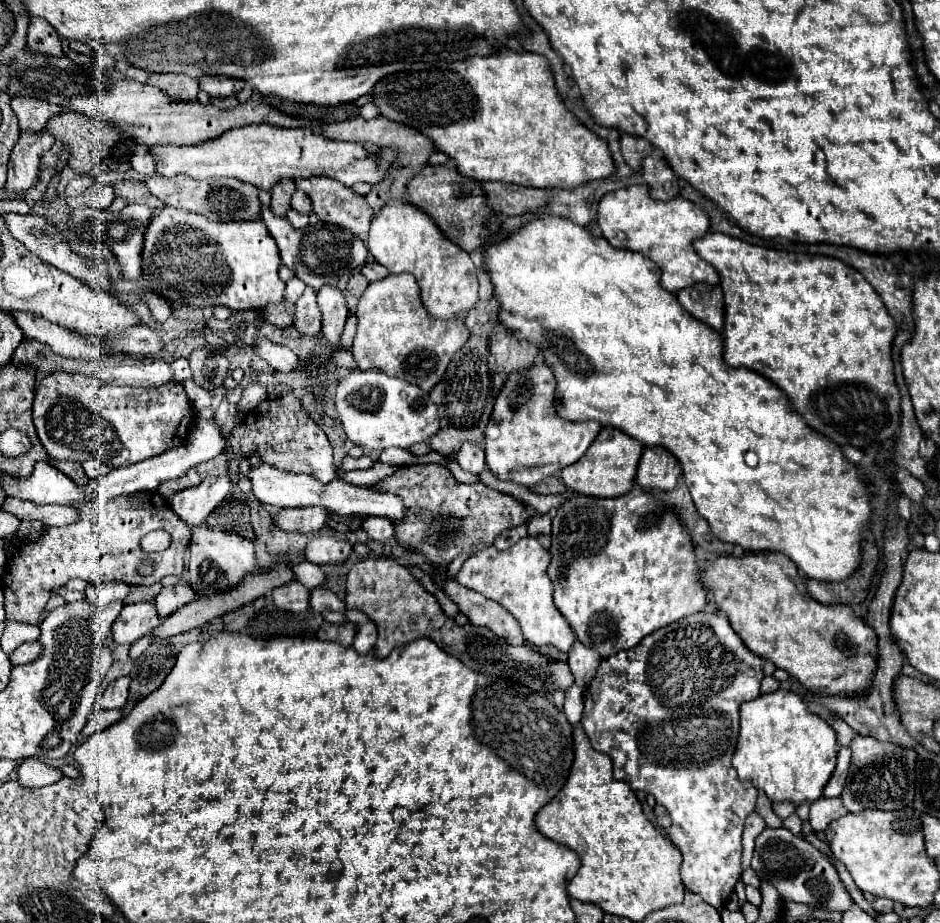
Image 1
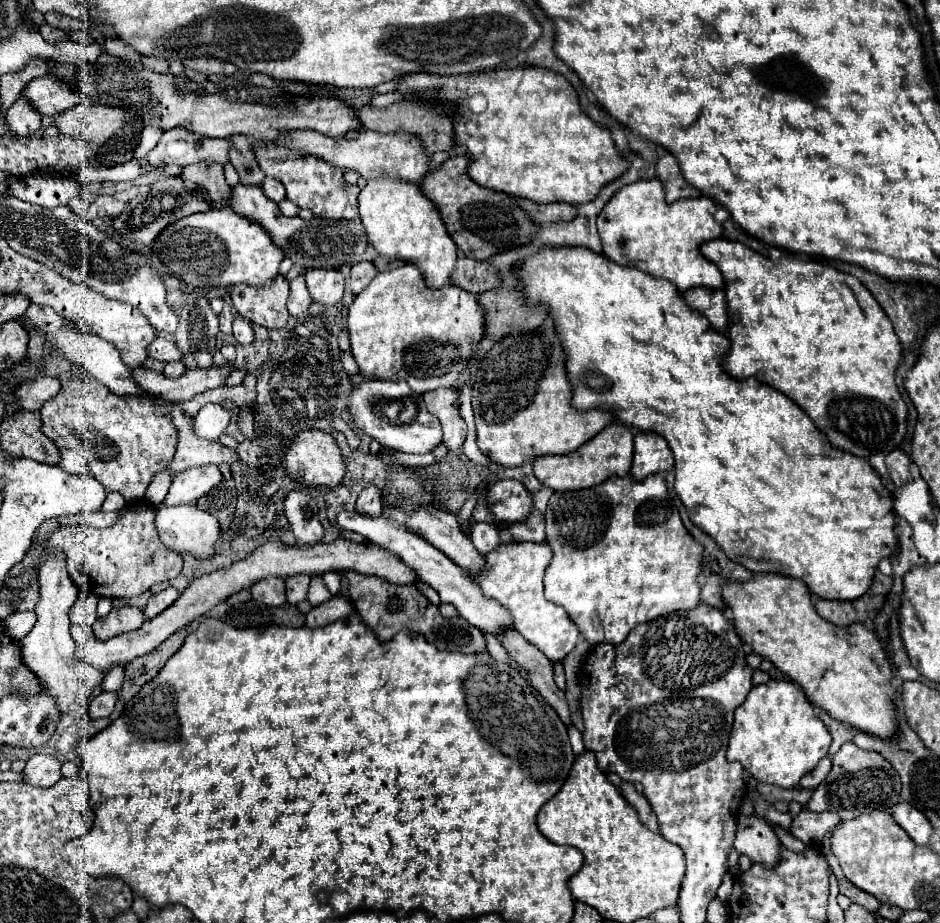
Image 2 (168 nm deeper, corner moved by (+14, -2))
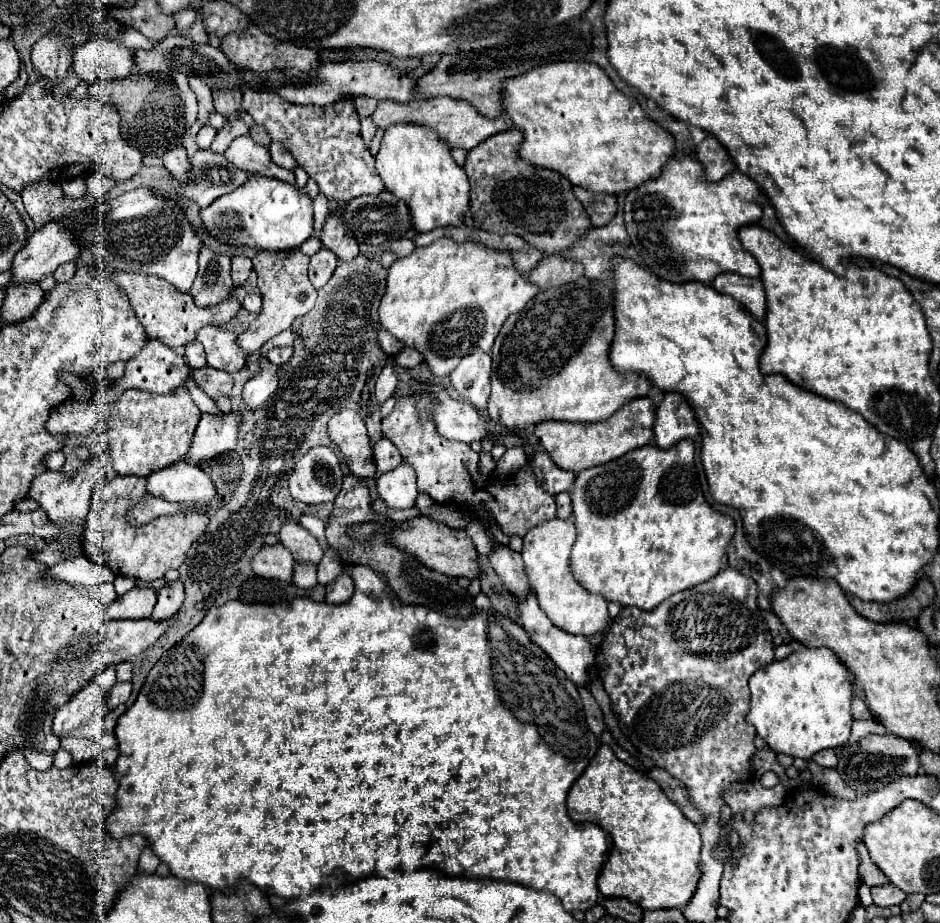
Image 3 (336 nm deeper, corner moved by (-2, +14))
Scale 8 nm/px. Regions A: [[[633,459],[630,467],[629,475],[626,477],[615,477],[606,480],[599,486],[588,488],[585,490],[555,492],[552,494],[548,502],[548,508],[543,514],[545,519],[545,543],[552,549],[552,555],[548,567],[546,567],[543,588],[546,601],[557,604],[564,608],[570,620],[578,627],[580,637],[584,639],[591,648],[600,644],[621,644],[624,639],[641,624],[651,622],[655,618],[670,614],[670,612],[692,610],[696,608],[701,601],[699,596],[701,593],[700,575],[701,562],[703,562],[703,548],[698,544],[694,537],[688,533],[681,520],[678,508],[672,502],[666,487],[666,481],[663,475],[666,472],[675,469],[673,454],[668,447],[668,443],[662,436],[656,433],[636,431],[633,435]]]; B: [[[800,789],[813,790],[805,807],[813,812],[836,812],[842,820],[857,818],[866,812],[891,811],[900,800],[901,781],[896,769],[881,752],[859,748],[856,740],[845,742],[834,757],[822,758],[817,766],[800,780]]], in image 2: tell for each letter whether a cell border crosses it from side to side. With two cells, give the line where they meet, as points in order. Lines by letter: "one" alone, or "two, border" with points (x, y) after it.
A: two, border (629, 474), (638, 481), (652, 474), (659, 474), (661, 476)
B: two, border (831, 757), (831, 767), (827, 777), (813, 790)

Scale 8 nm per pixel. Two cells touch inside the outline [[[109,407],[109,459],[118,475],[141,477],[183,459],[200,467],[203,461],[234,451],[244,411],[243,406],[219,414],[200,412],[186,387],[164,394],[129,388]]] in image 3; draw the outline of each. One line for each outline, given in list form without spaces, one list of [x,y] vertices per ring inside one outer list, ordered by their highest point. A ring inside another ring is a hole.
[[[186,387],[170,393],[153,393],[129,388],[109,406],[107,454],[118,475],[147,477],[153,469],[186,459],[201,414]]]
[[[244,406],[231,407],[227,411],[220,411],[219,414],[202,413],[186,457],[187,464],[200,467],[203,461],[234,451],[243,411]]]

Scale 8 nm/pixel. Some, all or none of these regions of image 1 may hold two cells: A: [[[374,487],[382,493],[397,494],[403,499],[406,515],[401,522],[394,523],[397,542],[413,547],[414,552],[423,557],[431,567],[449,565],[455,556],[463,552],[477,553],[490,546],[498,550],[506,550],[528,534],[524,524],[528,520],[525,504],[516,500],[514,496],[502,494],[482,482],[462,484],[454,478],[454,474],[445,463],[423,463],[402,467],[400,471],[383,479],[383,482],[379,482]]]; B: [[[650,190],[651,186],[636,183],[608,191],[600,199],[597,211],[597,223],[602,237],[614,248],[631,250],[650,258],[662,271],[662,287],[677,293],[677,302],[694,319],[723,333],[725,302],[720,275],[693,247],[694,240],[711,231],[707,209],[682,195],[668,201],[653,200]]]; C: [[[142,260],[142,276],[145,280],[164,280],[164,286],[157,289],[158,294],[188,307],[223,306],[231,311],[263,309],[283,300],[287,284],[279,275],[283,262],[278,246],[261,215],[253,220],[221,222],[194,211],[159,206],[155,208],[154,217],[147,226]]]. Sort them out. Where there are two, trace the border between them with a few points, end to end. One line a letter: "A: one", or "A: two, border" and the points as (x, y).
A: two, border (524, 525), (518, 524), (504, 529), (493, 540), (493, 545)
B: two, border (719, 285), (700, 281), (683, 287), (677, 293)
C: one

